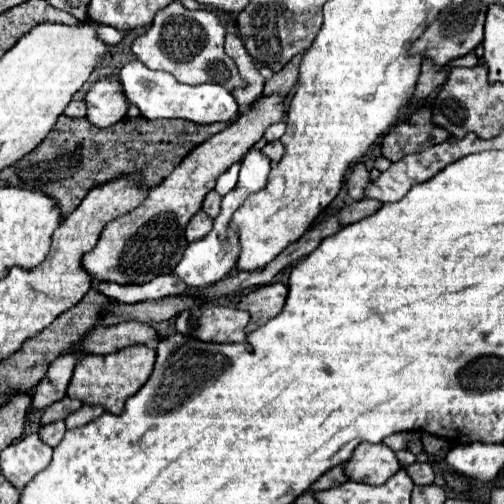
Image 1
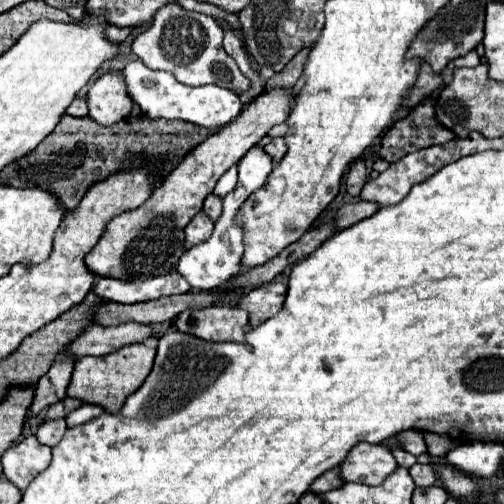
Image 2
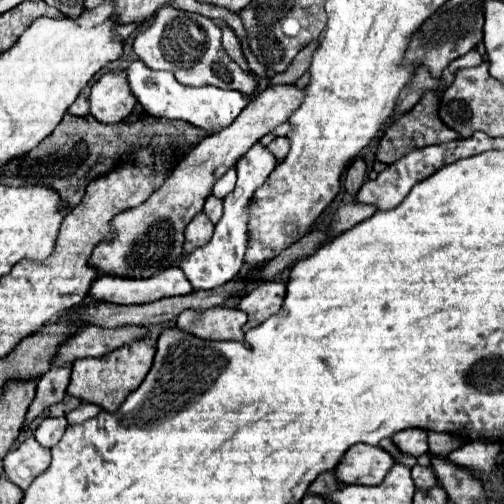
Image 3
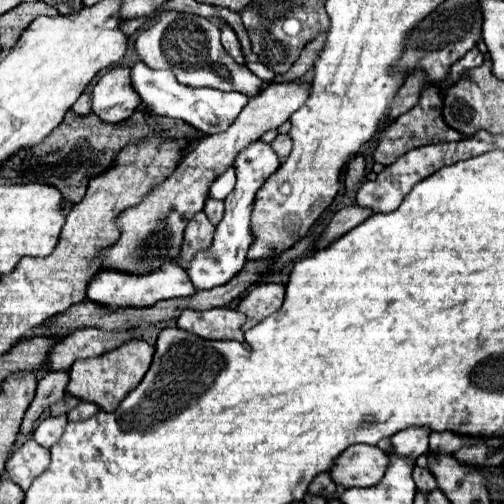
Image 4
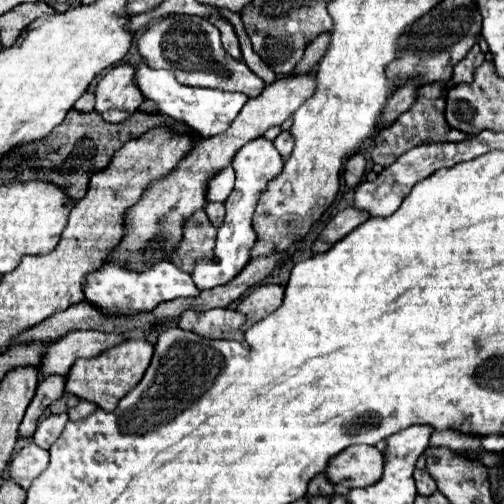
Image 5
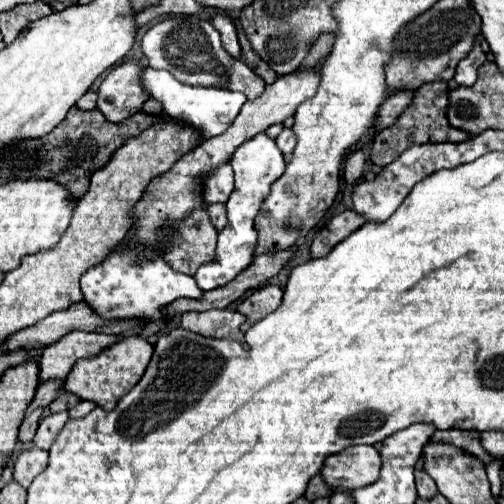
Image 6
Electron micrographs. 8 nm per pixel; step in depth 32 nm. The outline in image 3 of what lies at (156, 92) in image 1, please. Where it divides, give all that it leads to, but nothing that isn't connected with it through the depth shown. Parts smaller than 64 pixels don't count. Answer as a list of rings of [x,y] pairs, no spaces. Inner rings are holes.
[[[136,60],[128,66],[128,82],[132,86],[134,96],[138,98],[138,102],[144,106],[144,110],[150,116],[156,118],[178,118],[184,120],[192,126],[198,126],[202,130],[206,130],[208,134],[212,132],[220,132],[226,126],[230,126],[234,122],[234,118],[238,116],[238,112],[248,104],[248,98],[240,92],[232,92],[232,90],[220,90],[220,88],[212,88],[212,86],[202,86],[202,88],[190,88],[180,84],[172,72],[158,72],[158,70],[150,70],[144,62]]]

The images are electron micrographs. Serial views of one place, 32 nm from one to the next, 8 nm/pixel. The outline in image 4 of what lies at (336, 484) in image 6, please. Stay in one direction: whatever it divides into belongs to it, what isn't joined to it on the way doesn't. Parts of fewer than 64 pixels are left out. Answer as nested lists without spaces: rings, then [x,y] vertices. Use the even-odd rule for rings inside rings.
[[[356,444],[342,452],[342,456],[328,470],[332,480],[342,488],[374,486],[382,480],[388,464],[388,454],[376,446]]]

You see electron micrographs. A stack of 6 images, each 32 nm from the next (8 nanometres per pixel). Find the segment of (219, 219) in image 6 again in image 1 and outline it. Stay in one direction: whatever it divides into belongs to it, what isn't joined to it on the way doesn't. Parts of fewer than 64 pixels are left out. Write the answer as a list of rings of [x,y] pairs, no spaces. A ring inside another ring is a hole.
[[[212,190],[212,192],[208,192],[208,196],[204,198],[202,210],[204,210],[210,218],[216,218],[216,216],[220,214],[220,202],[222,202],[222,198]]]

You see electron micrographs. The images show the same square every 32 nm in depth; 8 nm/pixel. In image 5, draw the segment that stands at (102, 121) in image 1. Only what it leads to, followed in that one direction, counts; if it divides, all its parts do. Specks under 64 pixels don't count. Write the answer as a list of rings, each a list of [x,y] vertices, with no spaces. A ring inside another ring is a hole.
[[[118,64],[98,82],[96,86],[96,106],[94,110],[104,116],[108,122],[122,122],[132,116],[144,96],[134,80],[136,66],[132,64]]]

